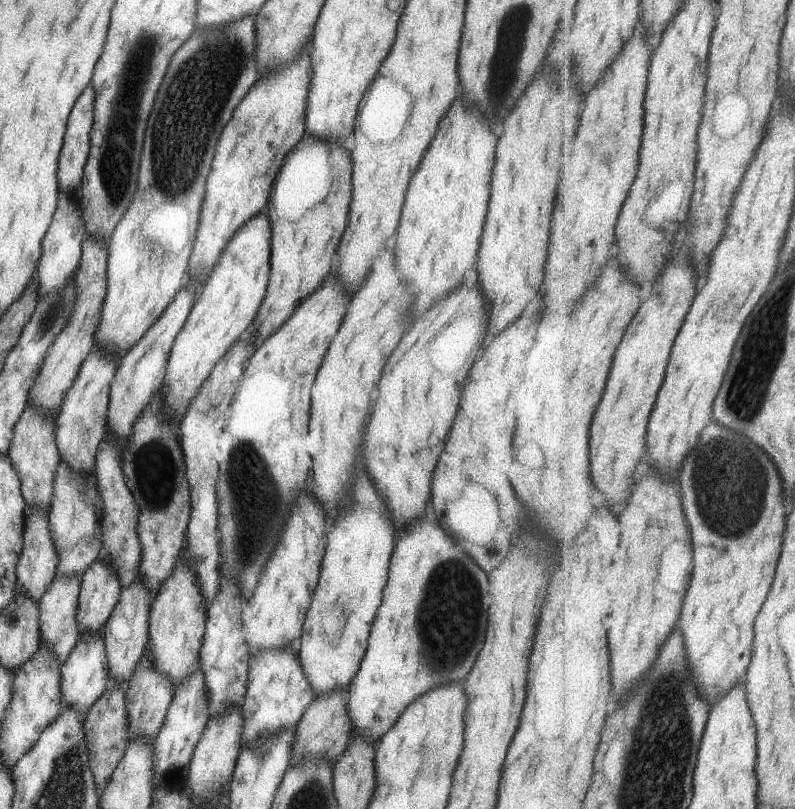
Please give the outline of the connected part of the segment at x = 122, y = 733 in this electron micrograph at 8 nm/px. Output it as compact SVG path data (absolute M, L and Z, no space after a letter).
M109 679L99 698L89 706L89 711L83 716L83 734L85 734L85 742L87 742L89 767L98 790L106 786L127 747L129 736L127 736L124 689L122 684L117 684L115 680Z

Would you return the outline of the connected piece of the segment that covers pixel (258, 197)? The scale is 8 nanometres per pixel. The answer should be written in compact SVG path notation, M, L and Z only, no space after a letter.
M304 47L304 52L291 64L287 62L287 66L279 66L257 80L239 106L235 106L219 136L211 170L206 178L194 243L186 266L186 273L191 279L204 283L232 234L250 218L265 212L274 178L285 154L293 150L293 146L305 134L303 106L309 78L309 48Z

